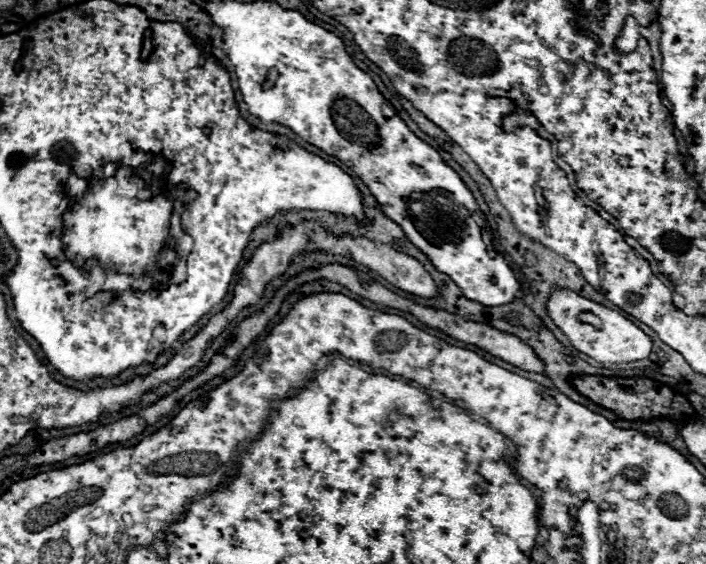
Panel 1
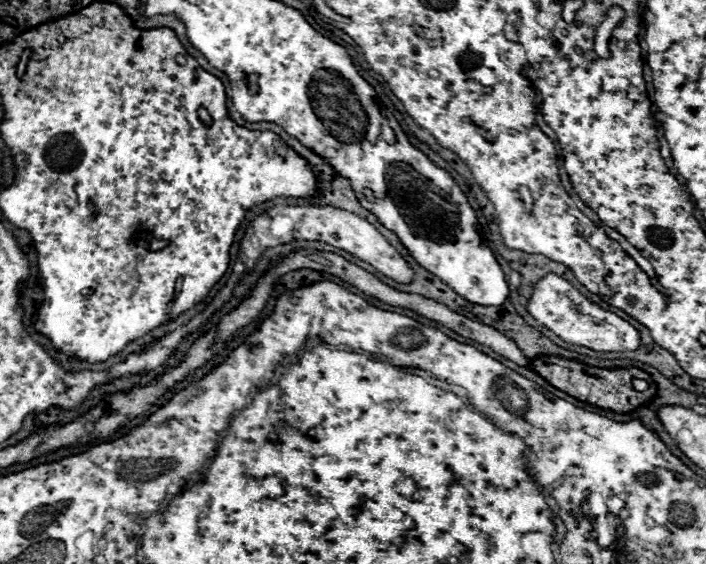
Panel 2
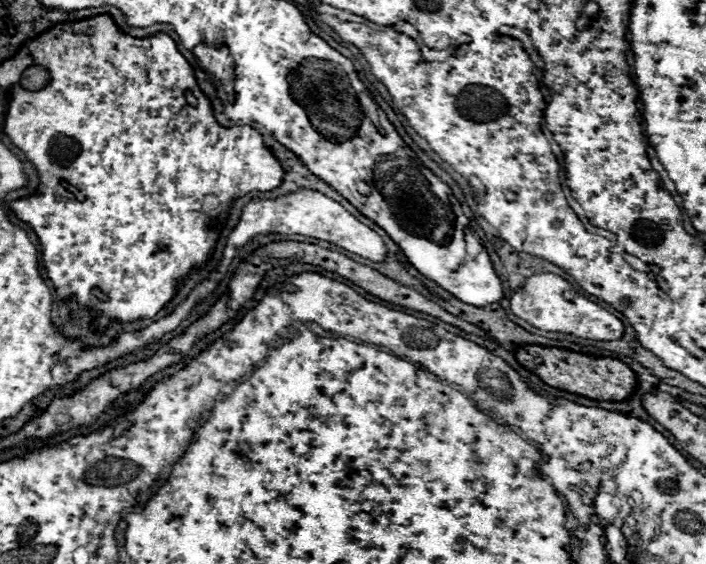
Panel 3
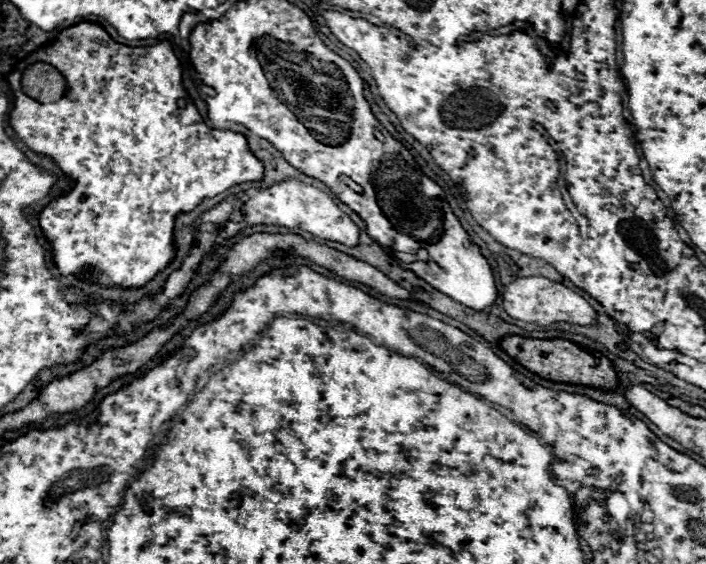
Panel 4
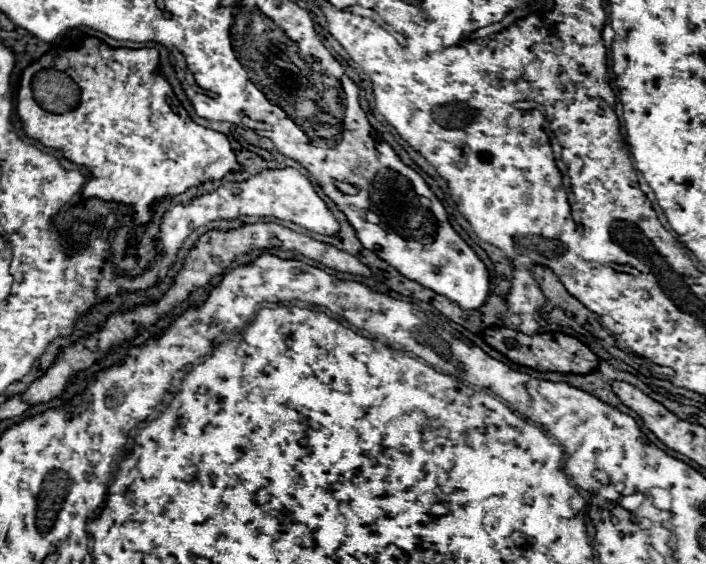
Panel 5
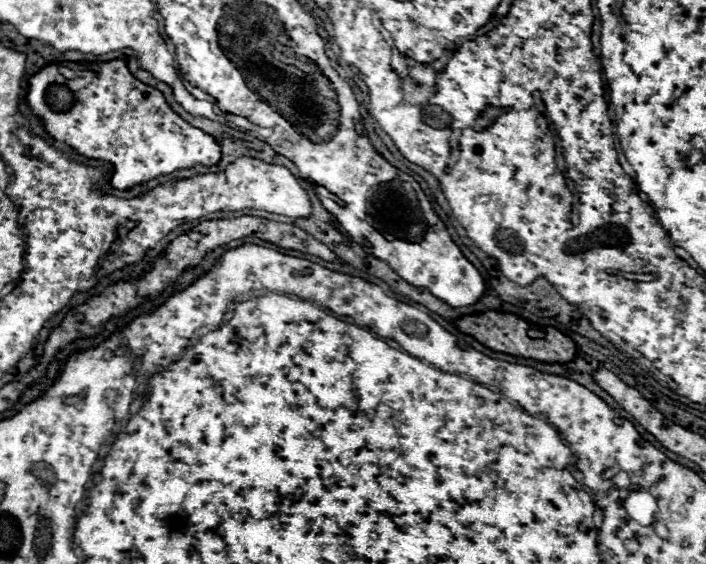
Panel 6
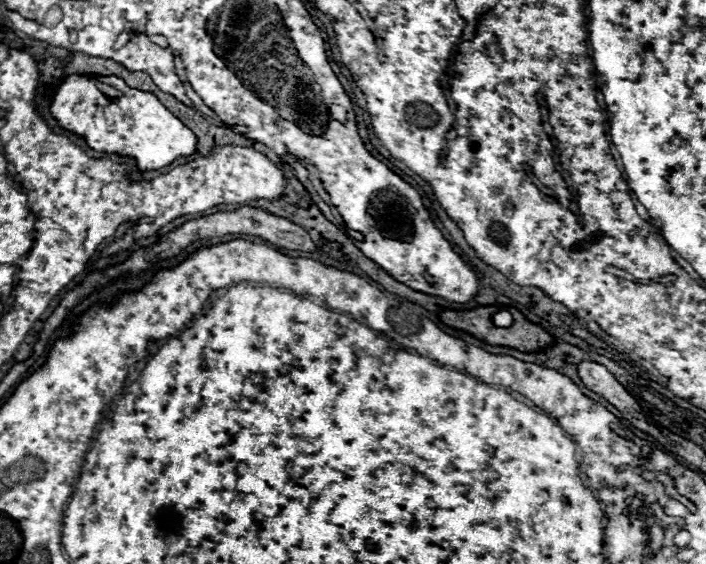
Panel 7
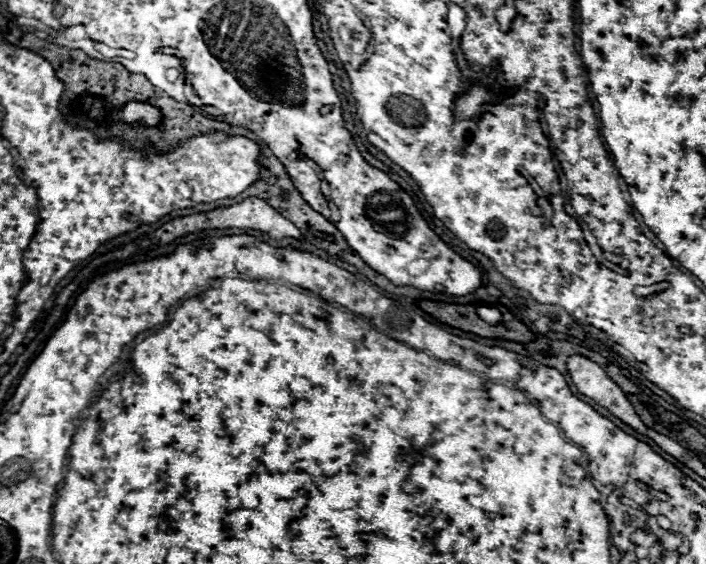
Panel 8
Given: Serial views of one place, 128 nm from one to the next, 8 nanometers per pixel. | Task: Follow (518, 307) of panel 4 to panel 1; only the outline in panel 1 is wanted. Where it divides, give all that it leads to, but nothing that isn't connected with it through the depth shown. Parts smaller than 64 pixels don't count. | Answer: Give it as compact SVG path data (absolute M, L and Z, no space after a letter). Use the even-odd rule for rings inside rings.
M554 290L550 300L548 300L548 314L554 320L554 324L568 336L570 344L594 358L596 362L634 362L634 360L644 360L652 352L652 340L648 334L644 334L636 324L626 320L620 312L610 310L602 304L596 304L592 300L586 300L570 290ZM580 314L594 314L596 320L600 322L598 326L592 326L588 322L580 320Z

